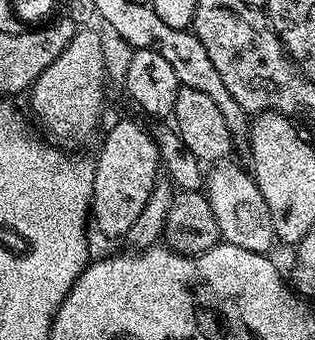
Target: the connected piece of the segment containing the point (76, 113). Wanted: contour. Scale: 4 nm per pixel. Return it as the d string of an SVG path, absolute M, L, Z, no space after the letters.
M79 29L64 52L35 79L29 88L31 111L56 144L83 143L94 133L103 115L103 78L106 75L102 37L95 31Z

